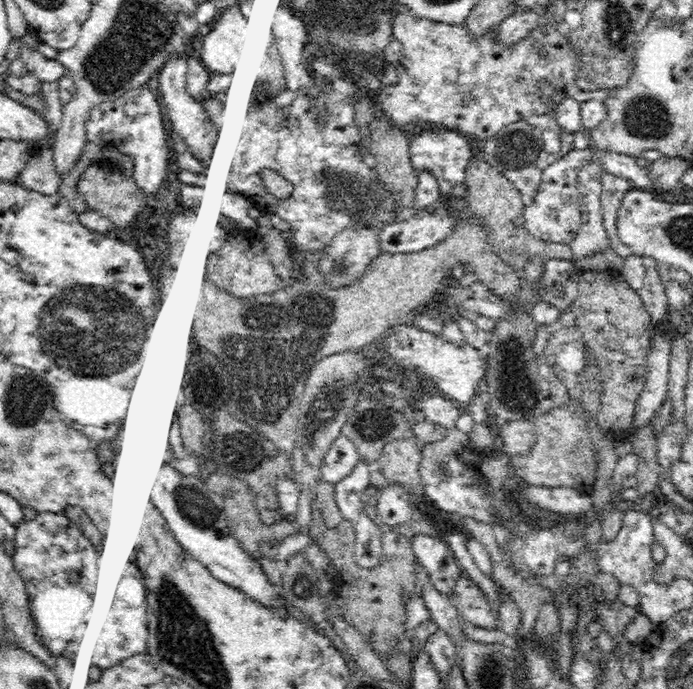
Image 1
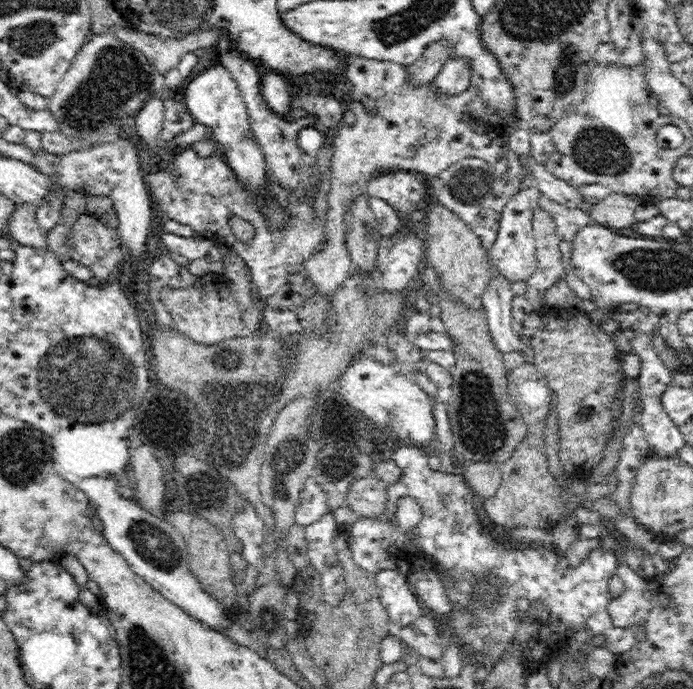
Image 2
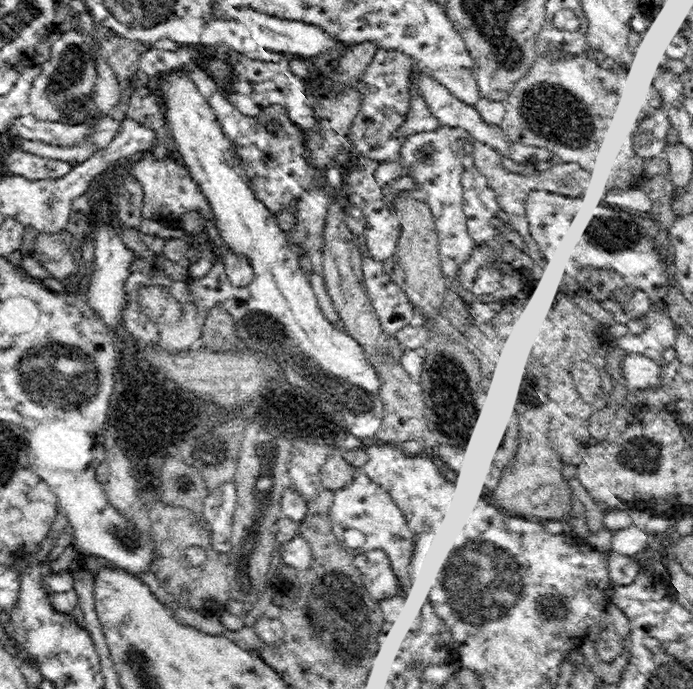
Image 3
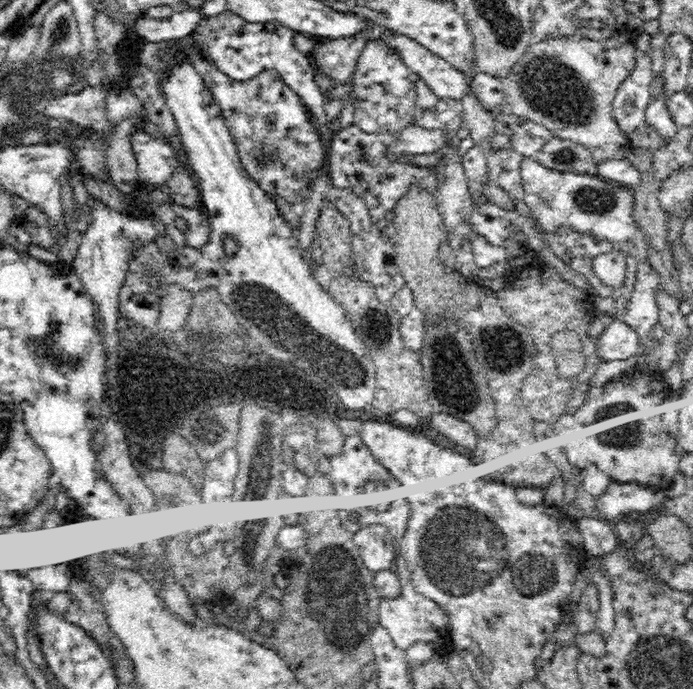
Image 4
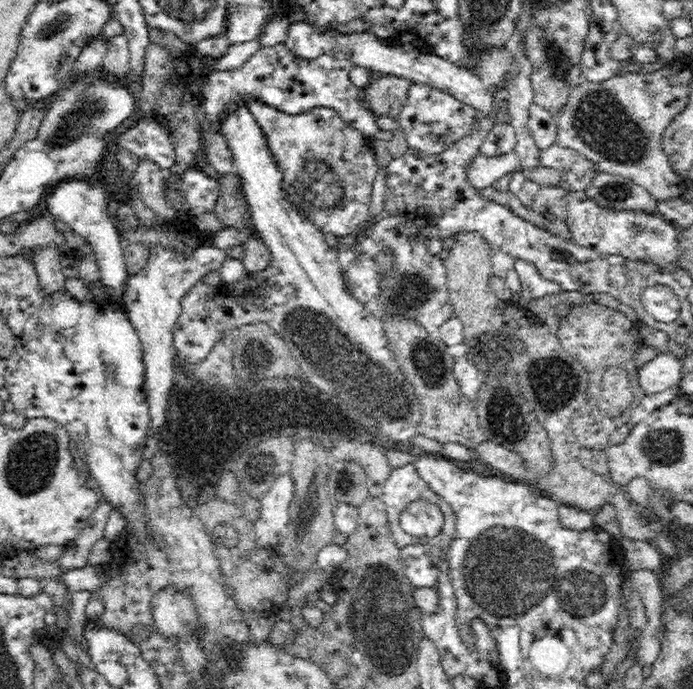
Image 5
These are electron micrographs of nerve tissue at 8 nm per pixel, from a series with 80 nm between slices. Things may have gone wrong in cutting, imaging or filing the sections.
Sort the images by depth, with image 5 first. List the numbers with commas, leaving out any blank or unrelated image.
5, 4, 3, 2, 1

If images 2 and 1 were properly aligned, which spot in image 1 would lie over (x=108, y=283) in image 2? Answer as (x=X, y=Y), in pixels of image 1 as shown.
(x=122, y=235)

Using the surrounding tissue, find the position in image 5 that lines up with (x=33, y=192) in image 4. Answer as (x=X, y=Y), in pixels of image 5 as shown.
(x=86, y=224)

